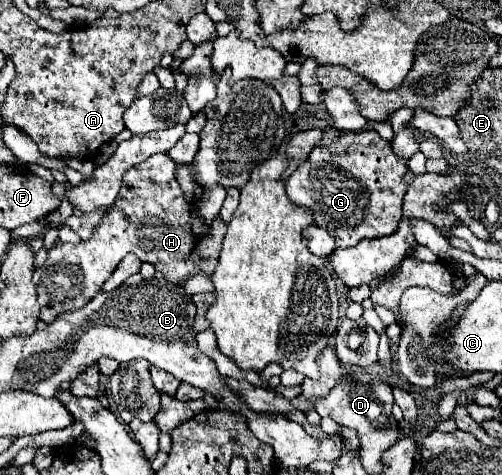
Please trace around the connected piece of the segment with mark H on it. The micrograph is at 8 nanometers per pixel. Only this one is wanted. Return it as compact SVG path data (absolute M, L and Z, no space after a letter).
M154 154L140 166L130 168L124 174L116 198L120 200L120 208L112 206L108 210L90 240L80 242L78 246L56 244L48 252L46 264L34 272L42 322L50 324L56 316L88 304L126 254L136 254L142 262L160 266L166 280L176 286L182 286L198 272L212 276L226 226L218 216L208 222L198 214L196 206L184 196L184 190L176 180L178 166L180 164L170 156Z

